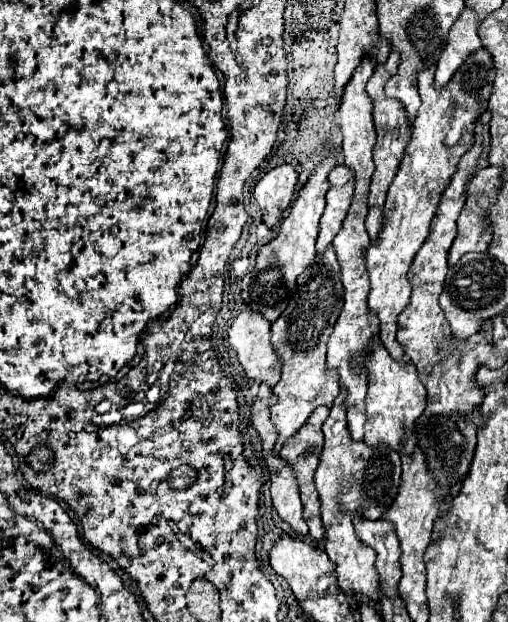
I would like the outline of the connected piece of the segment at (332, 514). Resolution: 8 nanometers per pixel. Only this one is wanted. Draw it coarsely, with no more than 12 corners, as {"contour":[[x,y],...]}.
{"contour":[[343,396],[323,424],[315,486],[325,552],[345,594],[379,604],[375,550],[353,514],[379,520],[401,456],[347,432]]}

